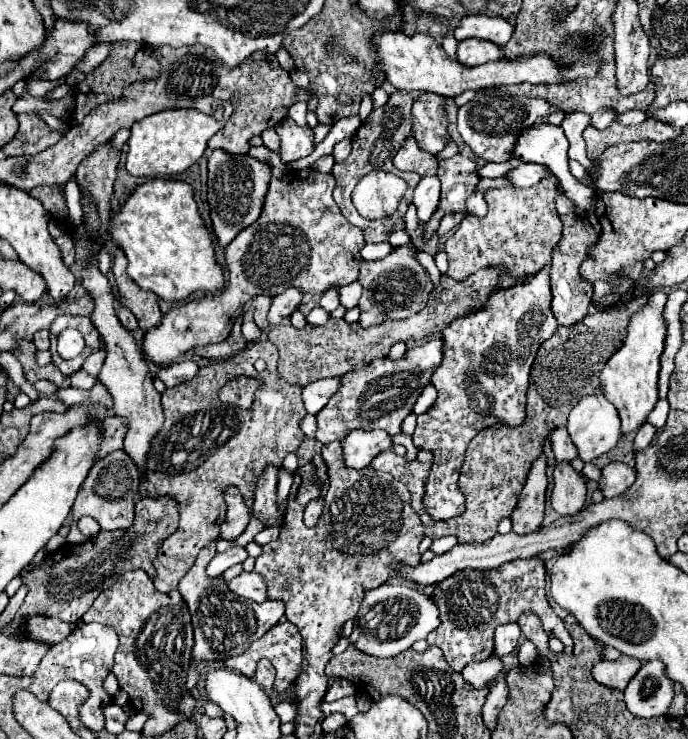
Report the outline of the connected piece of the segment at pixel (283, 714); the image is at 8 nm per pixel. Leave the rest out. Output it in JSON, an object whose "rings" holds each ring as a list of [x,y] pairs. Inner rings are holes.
{"rings":[[[281,702],[277,703],[275,707],[273,707],[275,713],[279,715],[279,719],[281,719],[281,723],[287,723],[287,721],[293,721],[293,717],[297,715],[297,711],[295,711],[295,705],[293,703]]]}

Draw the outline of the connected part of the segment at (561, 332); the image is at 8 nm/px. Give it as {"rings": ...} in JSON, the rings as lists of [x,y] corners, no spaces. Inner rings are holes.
{"rings":[[[641,295],[629,301],[625,307],[587,313],[579,323],[571,327],[559,327],[555,335],[549,337],[539,347],[535,363],[531,367],[531,385],[527,391],[525,423],[515,429],[509,429],[507,425],[499,423],[491,429],[481,431],[469,443],[469,449],[467,449],[467,455],[461,467],[461,493],[466,499],[465,512],[462,515],[449,519],[449,521],[433,521],[429,519],[429,515],[425,515],[421,495],[423,495],[423,481],[427,480],[433,464],[433,454],[430,451],[419,451],[413,463],[405,463],[405,459],[395,455],[395,451],[389,447],[387,451],[383,451],[371,461],[371,467],[375,471],[385,471],[393,475],[409,489],[411,507],[421,517],[423,531],[427,537],[439,539],[445,535],[455,535],[459,543],[483,543],[483,541],[489,541],[497,533],[499,521],[504,517],[511,517],[519,501],[519,493],[525,485],[527,471],[533,459],[537,459],[537,455],[543,453],[543,443],[547,435],[557,427],[565,427],[571,407],[581,397],[601,393],[599,373],[605,367],[607,359],[625,341],[629,317],[637,309],[641,309],[647,303],[647,299],[649,295]],[[487,525],[493,525],[493,527],[487,527]]]}

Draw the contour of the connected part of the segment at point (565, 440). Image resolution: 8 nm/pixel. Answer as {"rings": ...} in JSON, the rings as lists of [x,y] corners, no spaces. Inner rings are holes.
{"rings":[[[557,429],[557,431],[553,431],[553,433],[549,435],[549,439],[553,441],[553,453],[555,453],[555,459],[557,459],[557,461],[569,463],[569,461],[573,461],[573,459],[577,457],[577,451],[571,451],[571,449],[575,449],[575,445],[573,445],[573,441],[569,439],[567,429]]]}

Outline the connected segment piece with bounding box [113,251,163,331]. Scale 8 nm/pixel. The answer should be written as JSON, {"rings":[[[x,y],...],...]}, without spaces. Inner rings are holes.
{"rings":[[[115,251],[113,275],[115,275],[119,295],[121,295],[121,305],[125,305],[137,317],[139,327],[143,331],[149,331],[157,327],[163,319],[163,313],[159,311],[159,305],[157,305],[157,295],[153,295],[151,291],[141,291],[133,283],[133,279],[129,279],[125,267],[127,267],[127,259],[121,255],[121,251]]]}

